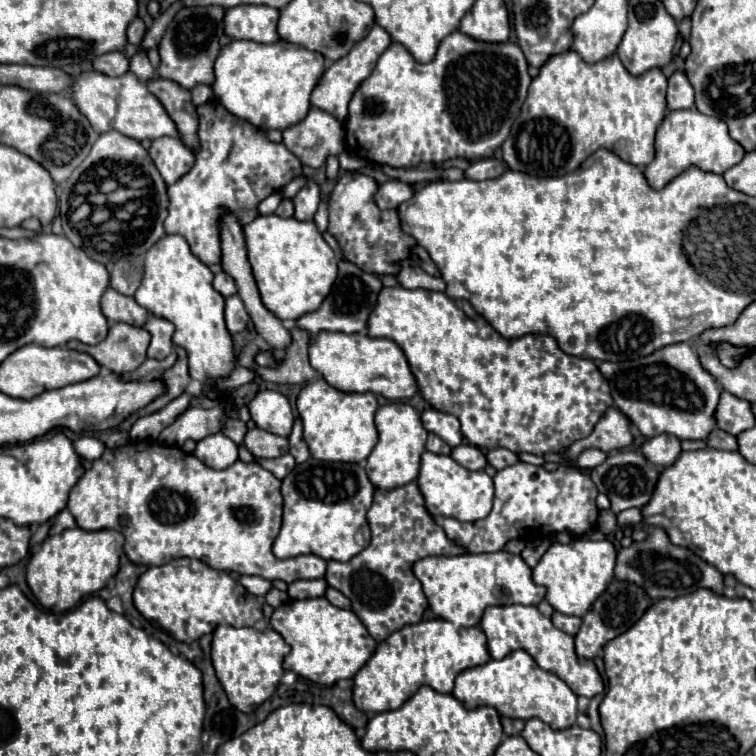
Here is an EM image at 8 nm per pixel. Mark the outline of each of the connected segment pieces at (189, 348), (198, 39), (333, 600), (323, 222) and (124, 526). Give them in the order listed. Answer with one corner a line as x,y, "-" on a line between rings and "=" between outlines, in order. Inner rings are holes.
178,234
160,238
144,258
144,278
134,300
158,318
166,318
176,326
172,342
188,352
190,376
200,380
204,388
218,376
228,376
234,368
232,336
224,324
224,298
212,288
214,274
188,248
=
184,6
166,28
164,38
158,46
160,50
160,66
156,68
158,76
176,82
182,88
194,88
196,84
212,84
214,82
212,64
220,52
218,40
224,34
222,18
224,18
222,6
206,6
206,8
=
326,588
326,600
330,602
330,604
334,604
334,606
338,606
338,608
346,608
346,610
350,610
350,600
342,594
342,592
338,592
338,590
334,590
334,588
=
320,204
320,206
318,206
318,212
316,212
316,216
314,216
314,222
316,222
318,230
324,234
329,223
329,213
326,204
=
128,442
120,448
114,450
106,450
100,460
94,460
92,466
82,474
82,478
78,480
78,484
70,490
70,500
68,500
68,510
74,516
78,528
82,530
118,530
124,534
126,542
124,542
124,552
126,556
134,562
134,564
144,564
144,566
162,566
174,558
198,558
204,564
208,564
210,568
216,570
226,570
226,572
238,572
238,574
252,574
252,576
260,576
266,580
284,580
284,582
294,582
294,580
318,580
324,578
326,574
326,560
314,554
306,554
306,556
298,556
298,558
288,558
288,560
278,560
272,554
272,542
280,530
282,524
282,496
280,496
280,480
276,476
272,476
272,472
264,470
260,464
250,462
244,464
242,460
236,460
232,466
228,466
226,470
212,470
206,464
202,464
200,460
196,460
196,456
186,454
182,448
176,446
164,446
158,442

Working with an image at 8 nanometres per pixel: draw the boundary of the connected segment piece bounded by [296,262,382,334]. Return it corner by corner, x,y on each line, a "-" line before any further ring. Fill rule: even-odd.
340,262
338,264
338,278
332,286
332,292
324,298
318,310
308,312
296,320
300,330
306,330
310,334
318,334
322,330
326,332
346,332
346,334
356,334
356,332
366,332
366,320
376,304
376,296
382,288
382,282
374,274
366,274
352,262

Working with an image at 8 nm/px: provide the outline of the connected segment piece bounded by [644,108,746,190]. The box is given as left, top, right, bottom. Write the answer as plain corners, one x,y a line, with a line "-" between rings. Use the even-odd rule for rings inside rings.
696,108
668,112
656,132
656,156
644,168
644,176
650,188
662,190
672,178
682,174
686,168
696,166
704,172
724,174
744,158
744,148
730,138
726,122
714,116
704,116

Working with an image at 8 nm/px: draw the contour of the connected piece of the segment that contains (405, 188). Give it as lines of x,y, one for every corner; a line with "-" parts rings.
386,180
384,184
378,186
378,190
374,194
374,202
380,210
386,210
386,208
396,208
404,200
408,200
410,196
412,196
412,190
406,182

